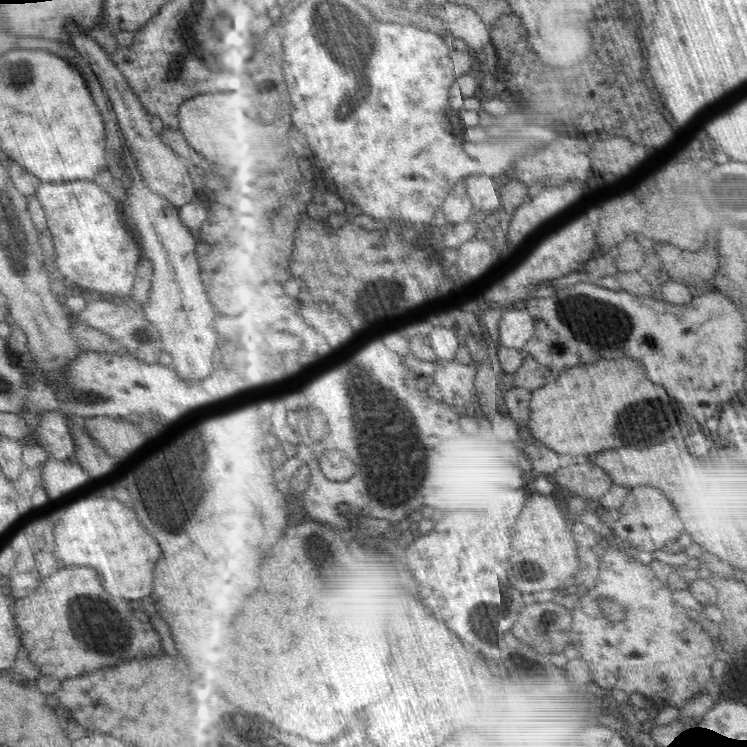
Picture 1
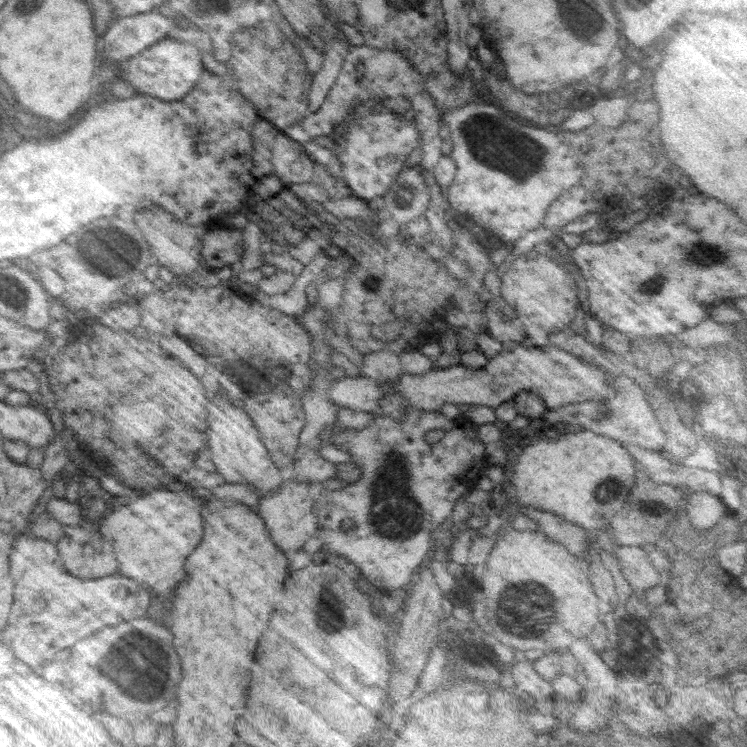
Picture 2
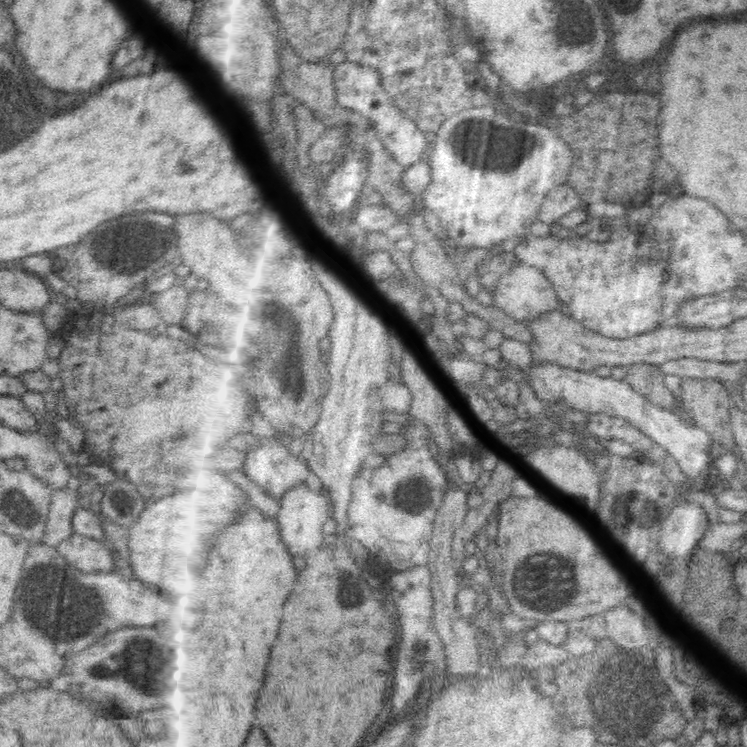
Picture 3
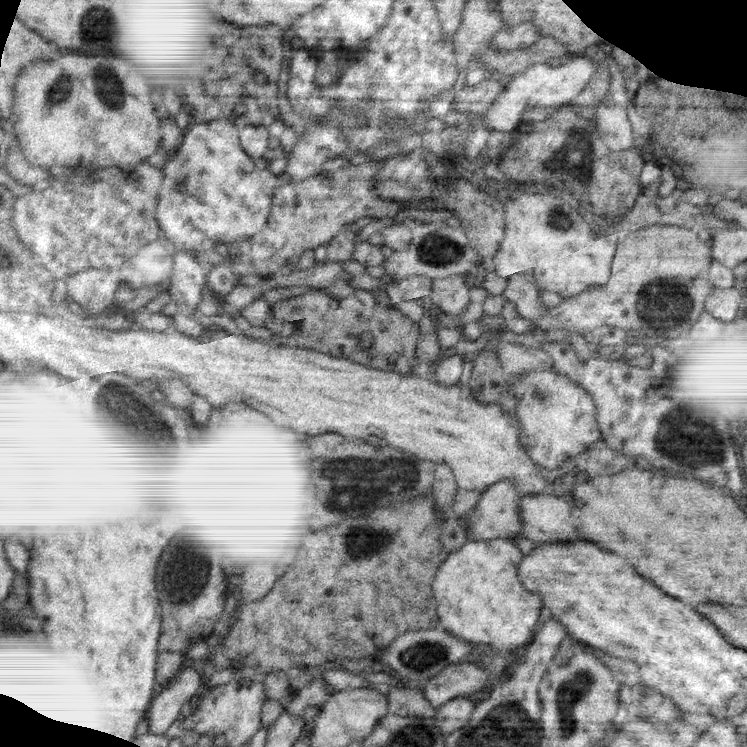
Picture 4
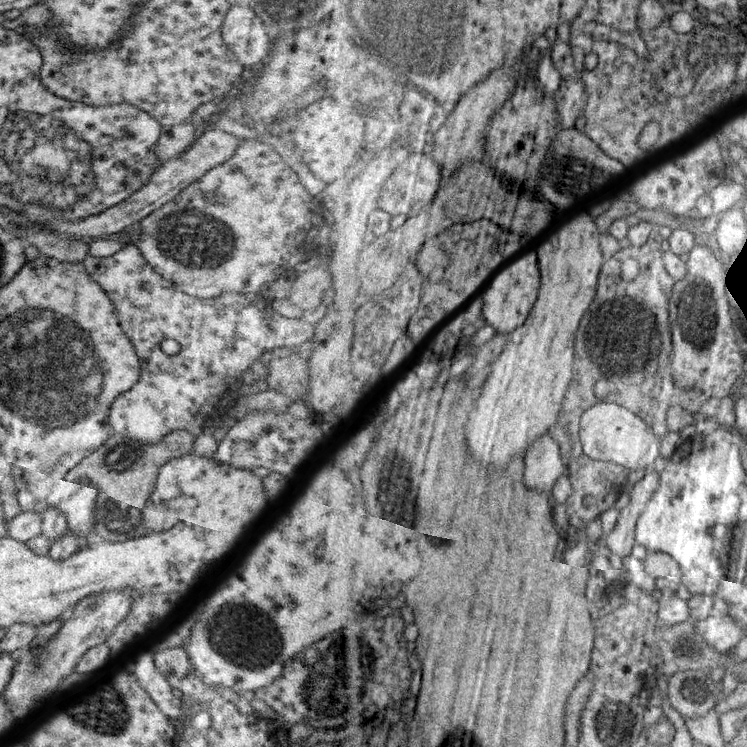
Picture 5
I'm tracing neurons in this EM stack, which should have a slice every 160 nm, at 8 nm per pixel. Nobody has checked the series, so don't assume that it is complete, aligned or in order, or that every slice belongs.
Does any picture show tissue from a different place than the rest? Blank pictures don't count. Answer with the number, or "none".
5

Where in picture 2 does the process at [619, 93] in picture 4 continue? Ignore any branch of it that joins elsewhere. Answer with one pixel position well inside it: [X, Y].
[704, 510]

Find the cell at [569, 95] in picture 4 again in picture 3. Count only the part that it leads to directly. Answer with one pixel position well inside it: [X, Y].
[587, 393]

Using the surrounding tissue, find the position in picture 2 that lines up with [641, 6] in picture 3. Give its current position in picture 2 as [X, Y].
[644, 13]

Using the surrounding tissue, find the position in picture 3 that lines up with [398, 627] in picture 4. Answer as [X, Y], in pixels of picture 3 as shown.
[142, 469]

